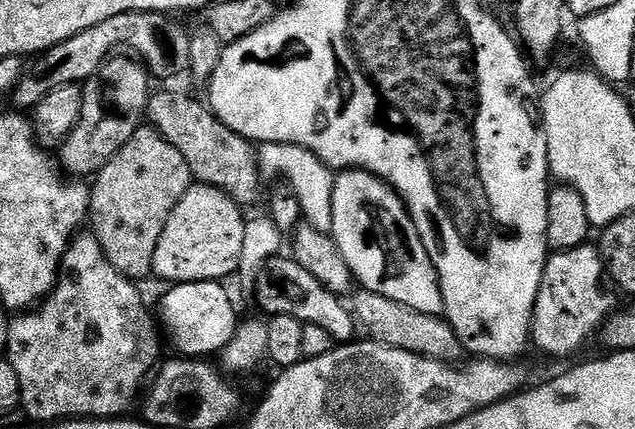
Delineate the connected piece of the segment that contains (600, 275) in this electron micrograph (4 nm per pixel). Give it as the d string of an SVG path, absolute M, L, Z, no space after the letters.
M584 244L572 250L552 253L548 257L531 317L531 342L534 349L536 346L543 354L567 358L577 353L594 334L596 337L597 332L602 331L604 322L611 317L617 306L613 299L603 295L603 278L605 282L603 255L594 245Z

